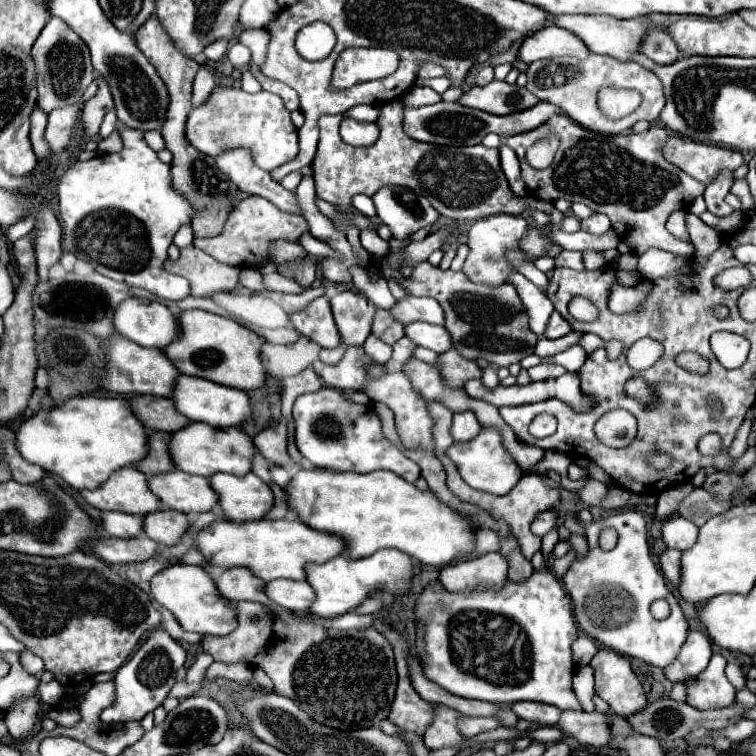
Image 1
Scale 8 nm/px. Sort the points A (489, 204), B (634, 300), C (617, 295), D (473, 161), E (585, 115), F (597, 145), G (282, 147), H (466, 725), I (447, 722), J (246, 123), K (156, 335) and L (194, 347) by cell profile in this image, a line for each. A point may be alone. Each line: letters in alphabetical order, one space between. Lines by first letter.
A D
B C
E
F
G J
H
I
K
L

